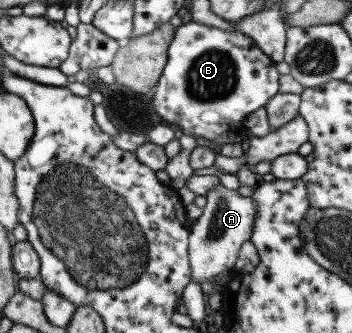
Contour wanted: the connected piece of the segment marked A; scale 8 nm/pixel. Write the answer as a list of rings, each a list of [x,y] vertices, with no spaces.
[[[218,184],[203,195],[206,205],[202,215],[190,225],[187,237],[187,256],[190,264],[191,280],[196,283],[211,281],[213,277],[228,273],[236,261],[240,246],[250,239],[256,216],[252,199],[239,195],[236,190],[226,189]]]

